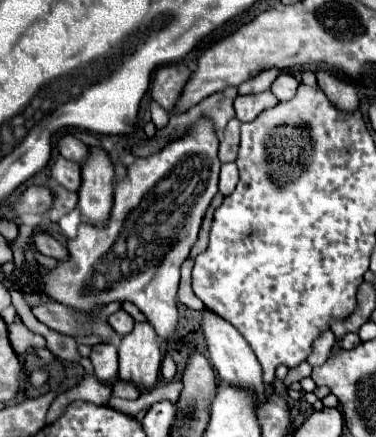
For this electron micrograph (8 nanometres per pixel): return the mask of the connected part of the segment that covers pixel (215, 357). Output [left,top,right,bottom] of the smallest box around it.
[201,309,263,395]

